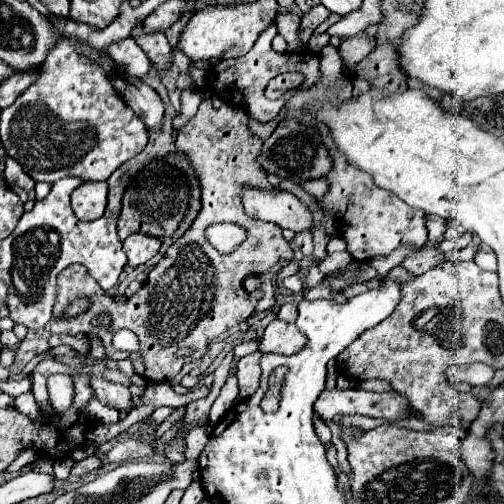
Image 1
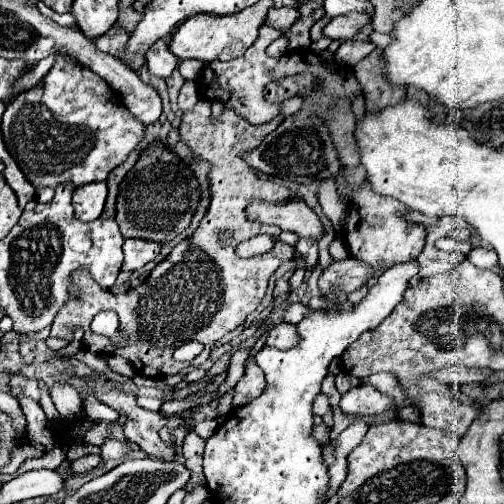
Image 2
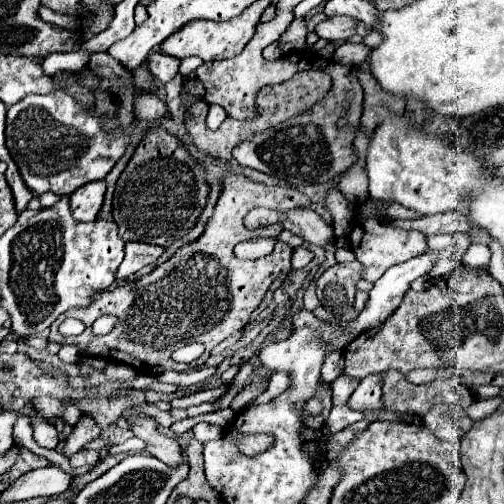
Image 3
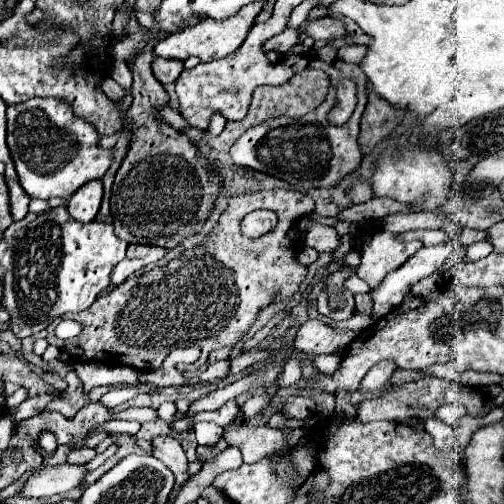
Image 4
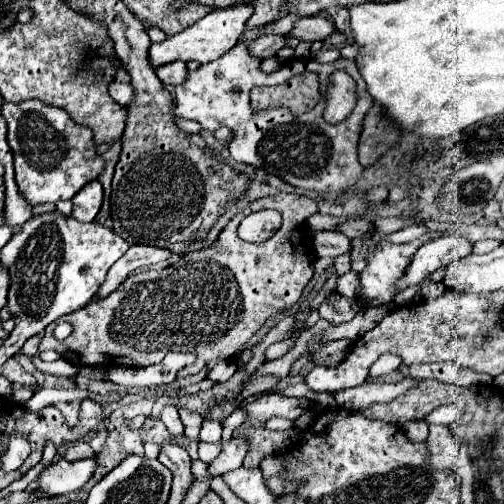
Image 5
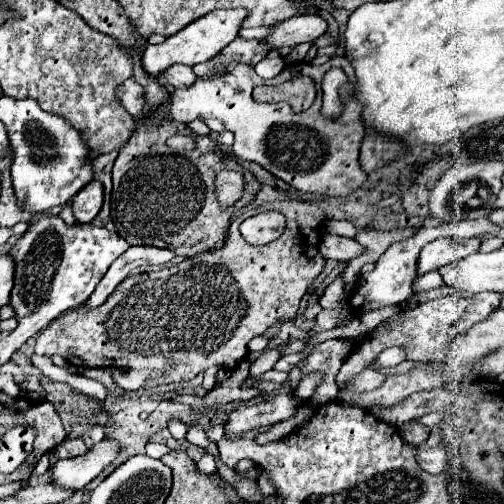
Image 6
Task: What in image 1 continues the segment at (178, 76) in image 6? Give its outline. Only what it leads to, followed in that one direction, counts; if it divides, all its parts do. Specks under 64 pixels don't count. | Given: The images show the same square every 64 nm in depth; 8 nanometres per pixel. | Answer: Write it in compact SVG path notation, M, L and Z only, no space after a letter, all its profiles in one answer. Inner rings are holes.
M138 22L134 28L132 28L132 34L130 38L136 40L136 44L140 44L140 48L148 54L150 62L158 68L170 68L170 54L172 54L172 48L166 40L166 36L162 32L144 32L142 30L144 22Z

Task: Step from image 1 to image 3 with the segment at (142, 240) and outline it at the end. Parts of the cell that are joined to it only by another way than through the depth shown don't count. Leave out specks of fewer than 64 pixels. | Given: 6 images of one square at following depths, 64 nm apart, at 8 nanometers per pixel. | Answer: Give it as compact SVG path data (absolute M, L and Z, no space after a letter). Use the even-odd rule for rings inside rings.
M126 242L126 256L118 268L118 280L128 278L130 274L138 272L140 268L148 266L150 262L154 262L160 254L164 252L162 246L154 246L154 244L144 244L144 242Z

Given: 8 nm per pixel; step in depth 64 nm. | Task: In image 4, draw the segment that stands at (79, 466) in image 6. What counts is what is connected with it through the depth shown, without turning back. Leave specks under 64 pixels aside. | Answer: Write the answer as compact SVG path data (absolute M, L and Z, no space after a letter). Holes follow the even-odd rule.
M72 464L44 466L24 482L18 496L40 498L40 496L64 494L64 492L80 486L84 474L86 474L84 466L72 466Z

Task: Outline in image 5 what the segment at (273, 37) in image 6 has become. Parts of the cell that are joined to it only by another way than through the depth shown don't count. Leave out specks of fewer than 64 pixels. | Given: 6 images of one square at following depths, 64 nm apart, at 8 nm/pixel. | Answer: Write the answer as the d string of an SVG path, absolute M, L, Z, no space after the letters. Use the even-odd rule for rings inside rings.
M308 16L308 18L302 18L294 30L290 32L290 36L294 38L300 38L300 40L310 40L310 42L316 42L316 40L326 40L330 34L334 34L336 28L334 24L328 20L328 18L322 18L322 16Z

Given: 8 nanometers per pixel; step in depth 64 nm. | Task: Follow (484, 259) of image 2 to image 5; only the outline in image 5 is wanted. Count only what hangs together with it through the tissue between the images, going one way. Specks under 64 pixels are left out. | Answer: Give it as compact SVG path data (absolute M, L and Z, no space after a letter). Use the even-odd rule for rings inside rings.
M480 240L472 246L472 254L488 254L500 246L500 240Z

